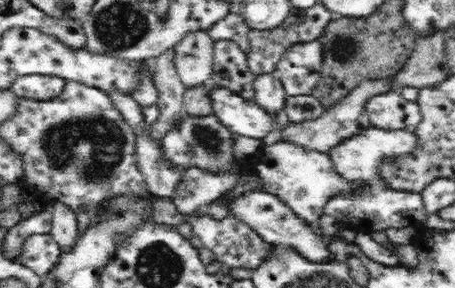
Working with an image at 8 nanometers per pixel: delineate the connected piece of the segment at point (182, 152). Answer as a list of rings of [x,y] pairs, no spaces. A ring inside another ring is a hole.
[[[186,114],[179,123],[161,139],[163,157],[171,165],[182,167],[199,167],[218,173],[232,167],[232,161],[237,160],[232,154],[232,135],[213,114],[208,116],[188,116]]]

